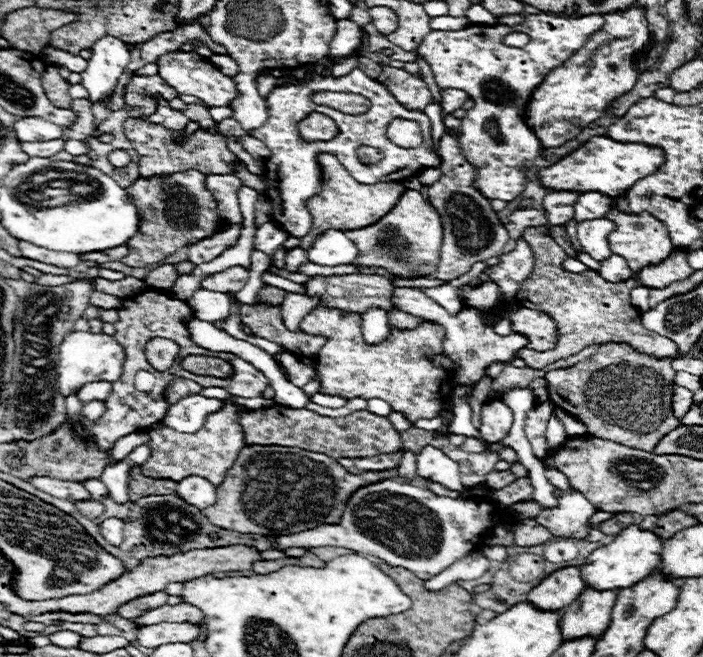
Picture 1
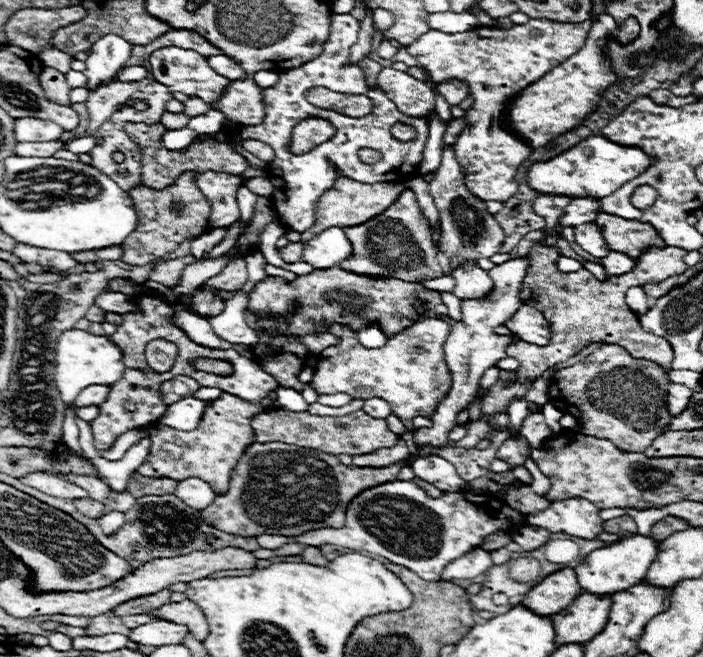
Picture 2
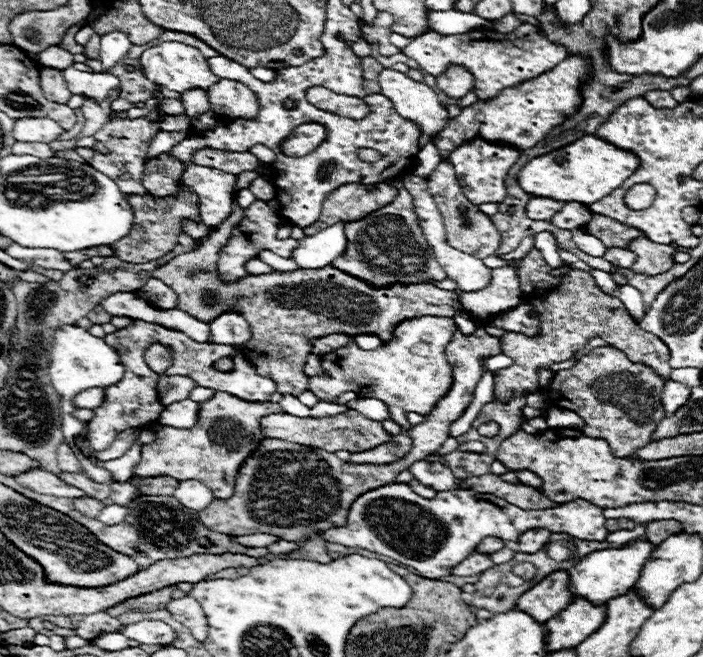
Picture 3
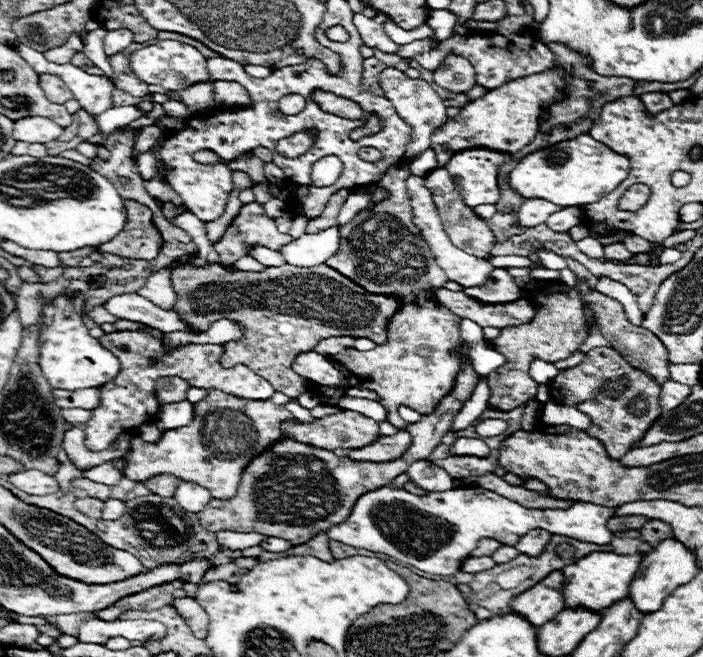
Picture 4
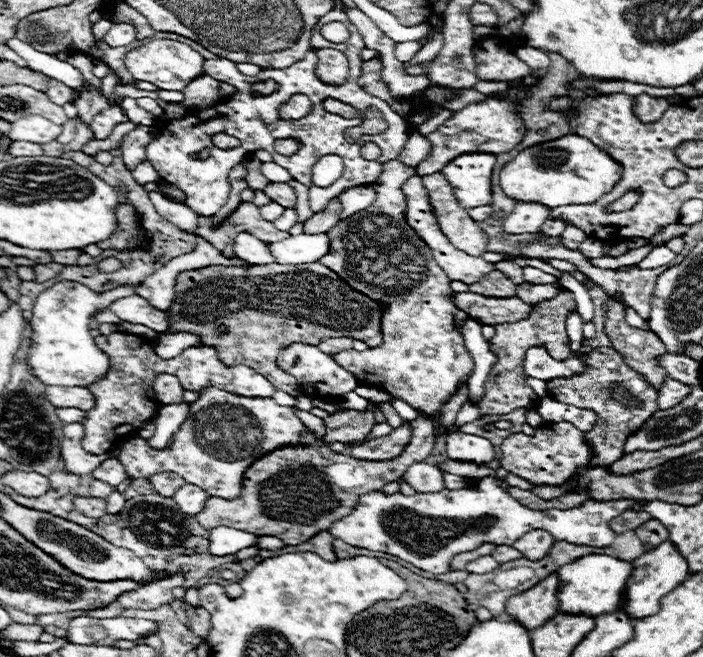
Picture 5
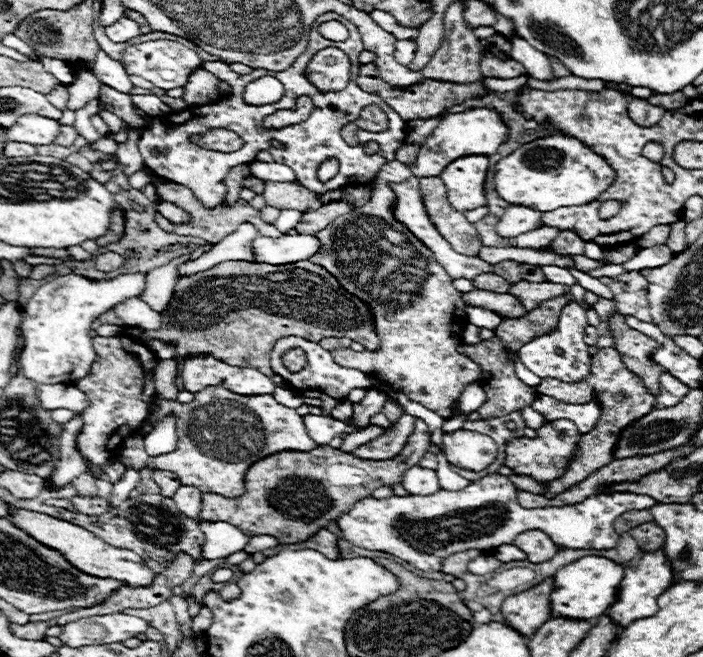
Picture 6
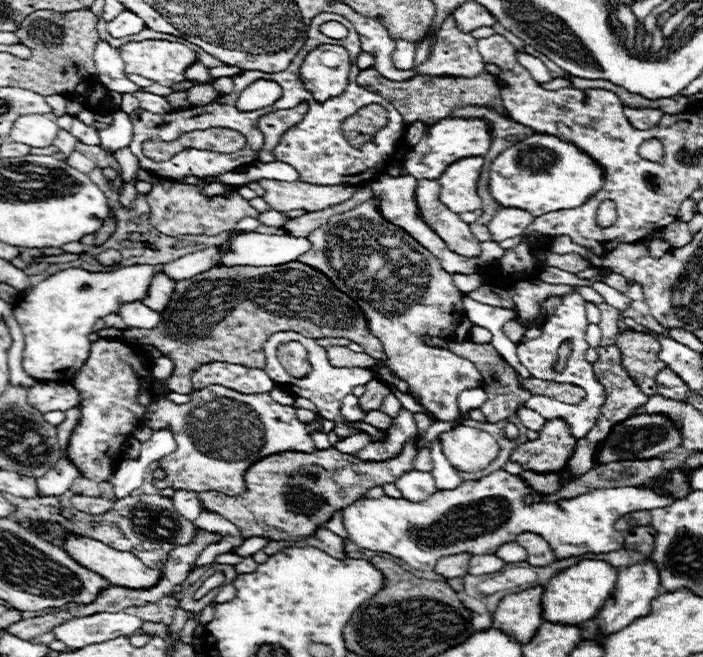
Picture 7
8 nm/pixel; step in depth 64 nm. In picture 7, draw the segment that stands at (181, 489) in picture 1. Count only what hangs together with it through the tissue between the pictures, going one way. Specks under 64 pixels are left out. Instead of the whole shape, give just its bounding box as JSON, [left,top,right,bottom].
[172,490,200,520]

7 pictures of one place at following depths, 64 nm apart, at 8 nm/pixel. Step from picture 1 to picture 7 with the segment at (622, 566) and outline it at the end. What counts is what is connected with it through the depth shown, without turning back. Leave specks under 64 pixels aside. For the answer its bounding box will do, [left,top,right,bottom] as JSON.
[542,560,618,624]

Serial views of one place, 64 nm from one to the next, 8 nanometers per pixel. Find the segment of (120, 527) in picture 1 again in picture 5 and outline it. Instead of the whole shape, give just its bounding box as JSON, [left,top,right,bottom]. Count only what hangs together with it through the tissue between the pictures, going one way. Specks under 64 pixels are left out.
[106,492,126,514]

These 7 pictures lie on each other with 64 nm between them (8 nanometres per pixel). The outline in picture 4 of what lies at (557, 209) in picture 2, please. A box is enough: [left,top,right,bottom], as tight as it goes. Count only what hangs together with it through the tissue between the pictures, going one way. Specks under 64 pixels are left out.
[518,198,560,226]

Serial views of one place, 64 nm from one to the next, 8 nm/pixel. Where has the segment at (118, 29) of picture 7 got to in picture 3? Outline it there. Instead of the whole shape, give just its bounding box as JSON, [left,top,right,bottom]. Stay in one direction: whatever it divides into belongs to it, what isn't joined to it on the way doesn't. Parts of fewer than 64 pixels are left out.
[86,32,132,74]

